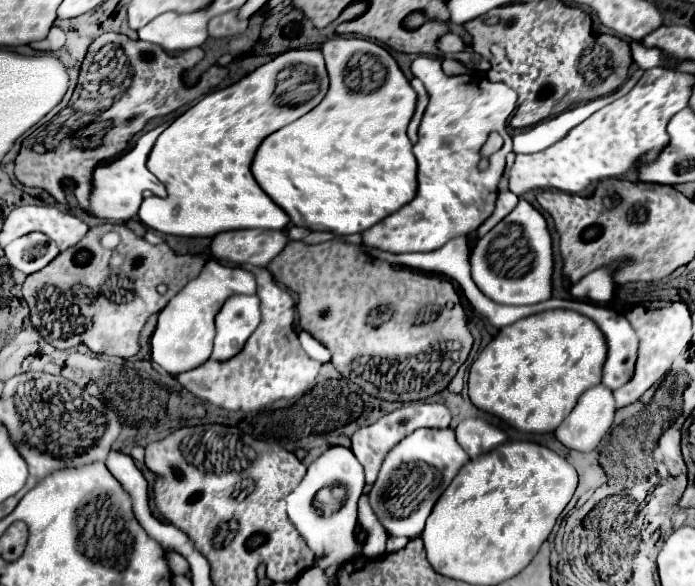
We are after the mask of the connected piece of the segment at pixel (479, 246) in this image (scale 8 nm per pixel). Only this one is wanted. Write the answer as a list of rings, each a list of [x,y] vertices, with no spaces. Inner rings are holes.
[[[518,200],[516,208],[502,218],[488,234],[476,240],[470,266],[476,286],[498,304],[536,304],[552,298],[552,240],[544,216],[528,204]]]

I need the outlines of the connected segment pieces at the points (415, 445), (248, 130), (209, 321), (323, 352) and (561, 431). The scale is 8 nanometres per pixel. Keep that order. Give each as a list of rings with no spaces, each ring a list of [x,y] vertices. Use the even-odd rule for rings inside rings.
[[[420,428],[398,442],[386,456],[378,480],[368,494],[370,506],[378,522],[390,536],[416,538],[424,530],[424,522],[430,516],[436,500],[454,480],[456,472],[468,462],[468,454],[456,442],[452,428]]]
[[[288,50],[278,54],[272,62],[256,68],[240,82],[204,96],[196,106],[180,114],[158,136],[148,158],[148,170],[166,186],[168,198],[158,198],[158,196],[144,198],[138,210],[140,222],[162,234],[206,236],[206,238],[212,238],[218,232],[240,230],[240,228],[266,228],[266,230],[286,228],[290,224],[288,214],[280,210],[280,206],[276,206],[272,198],[256,184],[250,172],[250,164],[254,152],[258,150],[260,142],[266,136],[310,112],[324,98],[326,92],[328,92],[328,74],[324,68],[322,54],[318,50]],[[254,108],[258,110],[258,120],[232,120],[232,118],[240,118],[242,112],[244,114],[254,112]]]
[[[208,260],[198,278],[190,280],[158,314],[158,326],[152,336],[152,360],[168,374],[182,374],[204,364],[212,354],[214,316],[234,294],[254,294],[256,280],[250,271],[227,267],[216,260]]]
[[[304,332],[304,336],[300,336],[300,344],[306,350],[306,354],[318,362],[330,362],[330,350],[320,344],[314,336],[310,336],[308,332]]]
[[[604,384],[586,390],[568,418],[556,428],[556,438],[572,450],[590,452],[606,436],[614,422],[614,396]]]

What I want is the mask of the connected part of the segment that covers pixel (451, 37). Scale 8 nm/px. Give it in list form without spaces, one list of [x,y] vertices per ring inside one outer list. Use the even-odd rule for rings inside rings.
[[[452,32],[444,34],[444,36],[436,42],[436,46],[438,46],[438,50],[440,50],[440,52],[444,52],[444,54],[454,54],[454,52],[470,50],[468,46],[464,46],[462,38],[460,38],[460,36],[456,36],[456,34],[452,34]]]

